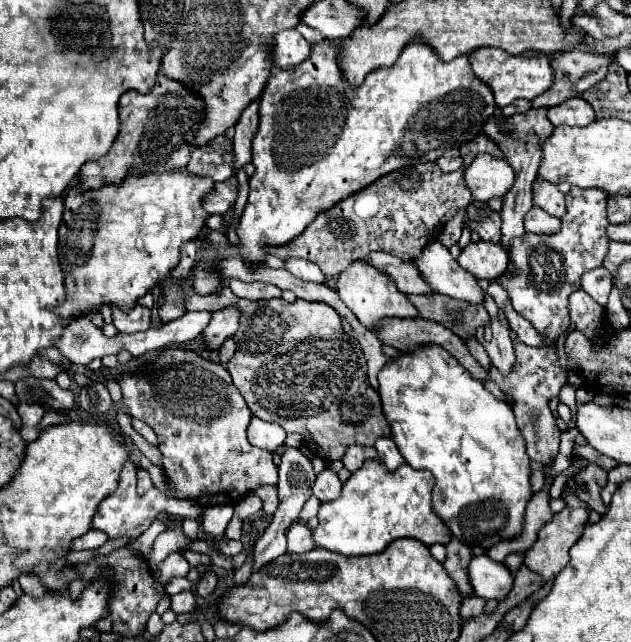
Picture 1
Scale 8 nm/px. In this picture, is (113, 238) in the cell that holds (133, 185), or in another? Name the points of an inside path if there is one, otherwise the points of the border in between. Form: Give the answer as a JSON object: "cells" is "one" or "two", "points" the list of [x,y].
{"cells":"one","points":[[136,219]]}

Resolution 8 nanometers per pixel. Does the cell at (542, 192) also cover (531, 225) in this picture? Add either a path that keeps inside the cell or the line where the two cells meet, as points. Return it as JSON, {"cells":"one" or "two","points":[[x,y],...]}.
{"cells":"two","points":[[534,206],[536,206],[536,208],[541,208],[542,210],[545,210],[547,213],[550,213],[555,217],[561,218]]}

